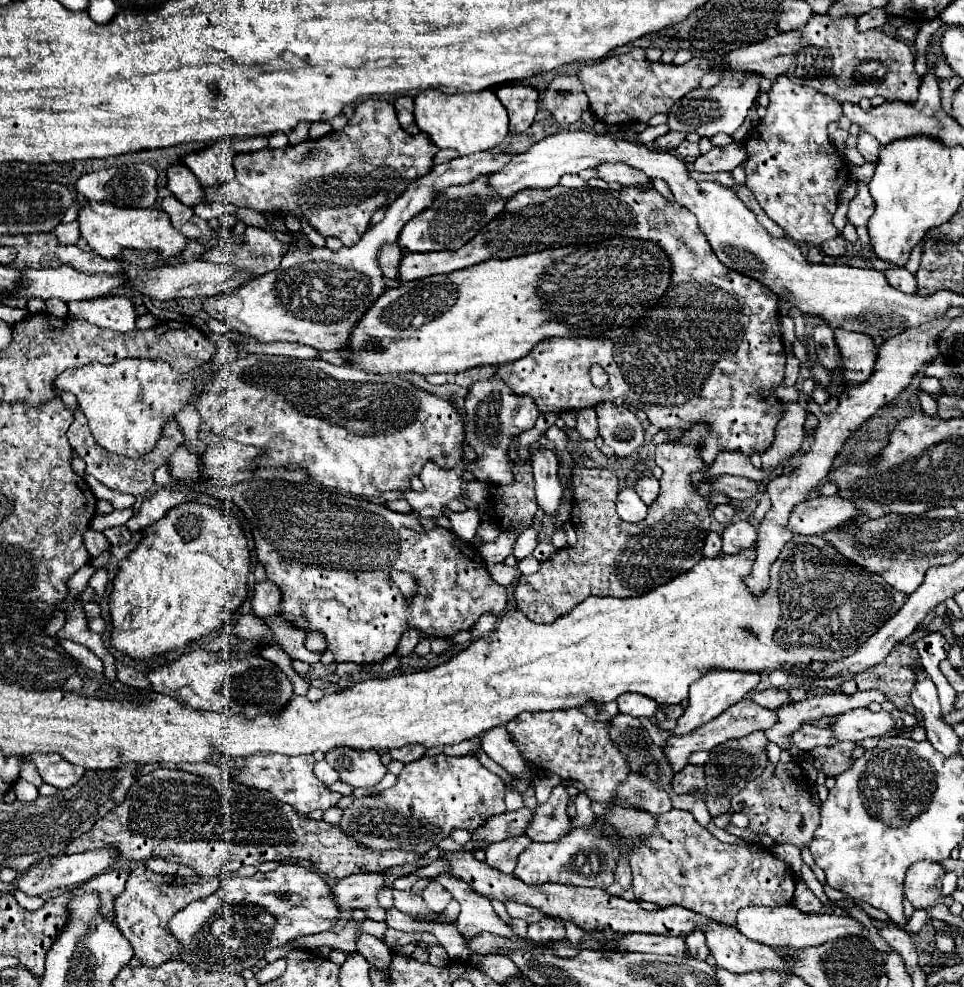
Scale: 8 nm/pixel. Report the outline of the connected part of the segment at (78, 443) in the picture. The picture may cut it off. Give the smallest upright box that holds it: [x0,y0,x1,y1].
[66,409,184,495]

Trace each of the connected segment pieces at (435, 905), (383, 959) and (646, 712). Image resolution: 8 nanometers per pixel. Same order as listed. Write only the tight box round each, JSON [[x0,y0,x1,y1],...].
[[422,879,452,913],[356,933,390,969],[618,693,677,730]]

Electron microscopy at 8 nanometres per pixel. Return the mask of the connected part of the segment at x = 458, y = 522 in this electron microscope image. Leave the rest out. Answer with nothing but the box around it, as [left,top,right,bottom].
[444,507,481,543]

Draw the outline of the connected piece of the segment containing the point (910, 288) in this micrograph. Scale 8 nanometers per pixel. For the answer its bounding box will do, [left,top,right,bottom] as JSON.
[886,267,916,293]

